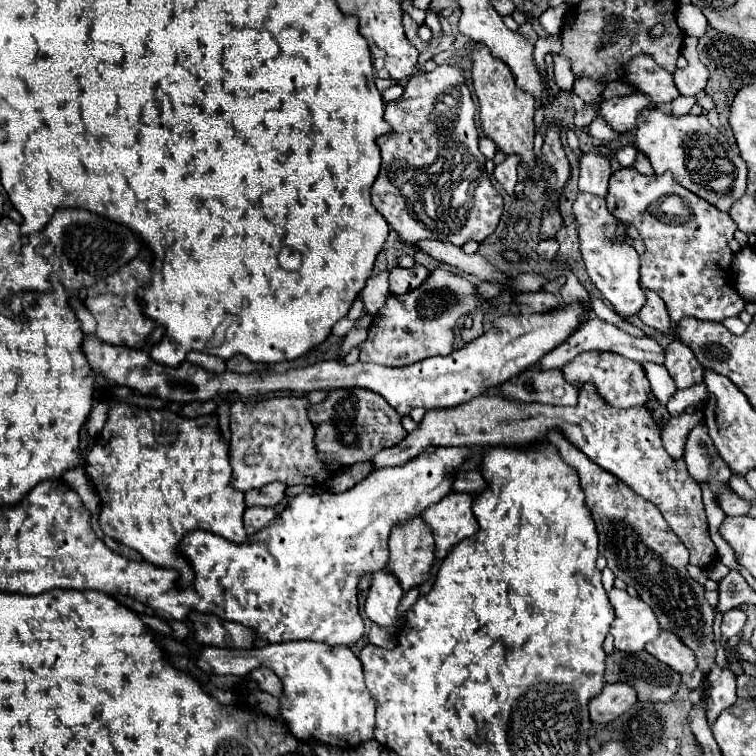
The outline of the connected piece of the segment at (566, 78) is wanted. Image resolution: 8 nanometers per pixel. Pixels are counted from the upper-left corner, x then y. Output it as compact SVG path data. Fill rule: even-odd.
M556 53L552 54L554 63L554 77L561 90L573 88L575 75L571 71L571 65L565 57L559 57Z

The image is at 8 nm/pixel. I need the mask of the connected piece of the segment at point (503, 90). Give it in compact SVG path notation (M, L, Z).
M475 45L475 51L471 55L471 79L475 93L479 97L479 119L483 125L483 133L495 141L497 151L505 157L519 155L521 165L533 165L535 151L533 151L533 139L535 139L535 99L529 93L523 93L513 79L513 73L509 67L493 57L489 49L483 45Z

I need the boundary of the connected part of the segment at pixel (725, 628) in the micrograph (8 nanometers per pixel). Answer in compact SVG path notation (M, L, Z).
M731 609L723 615L723 623L721 623L721 633L725 639L731 639L733 635L737 635L743 629L745 623L745 613L741 609Z

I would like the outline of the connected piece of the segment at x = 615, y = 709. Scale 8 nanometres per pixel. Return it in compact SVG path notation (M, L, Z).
M621 683L605 685L601 695L593 697L593 703L589 701L589 715L593 723L609 723L627 713L635 703L637 693L633 693L633 687Z

